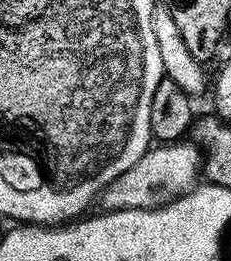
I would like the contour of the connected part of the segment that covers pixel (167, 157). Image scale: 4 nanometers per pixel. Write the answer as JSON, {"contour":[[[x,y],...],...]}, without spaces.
{"contour":[[[188,140],[171,144],[156,144],[149,148],[122,176],[118,176],[100,195],[98,202],[105,211],[156,210],[188,193],[197,185],[202,174],[202,155],[199,146]]]}

